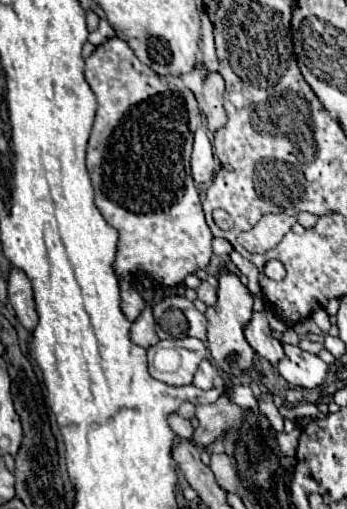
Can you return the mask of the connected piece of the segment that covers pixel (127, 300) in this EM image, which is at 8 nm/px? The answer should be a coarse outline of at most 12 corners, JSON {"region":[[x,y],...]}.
{"region":[[124,276],[120,288],[122,310],[134,322],[144,300],[138,294],[134,278]]}

